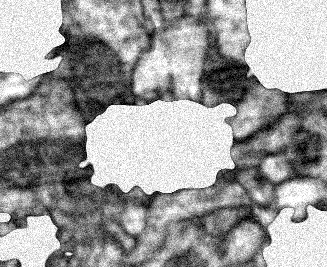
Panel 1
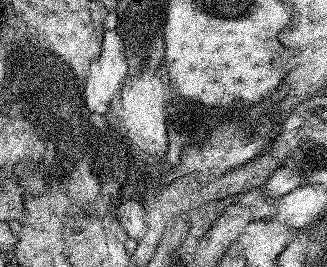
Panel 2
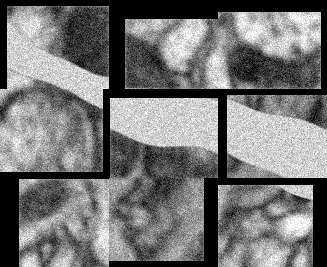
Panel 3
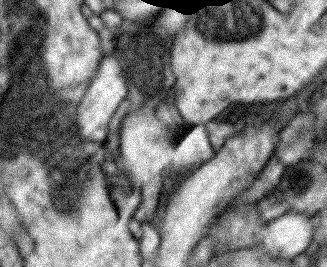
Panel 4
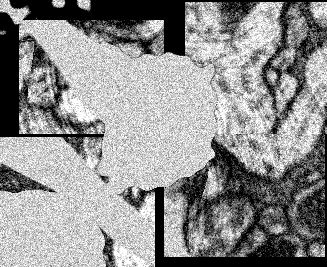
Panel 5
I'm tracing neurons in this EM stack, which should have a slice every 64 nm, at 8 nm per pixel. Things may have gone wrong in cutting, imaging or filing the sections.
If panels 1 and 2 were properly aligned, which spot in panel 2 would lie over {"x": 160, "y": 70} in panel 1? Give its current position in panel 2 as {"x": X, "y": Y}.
{"x": 111, "y": 83}

